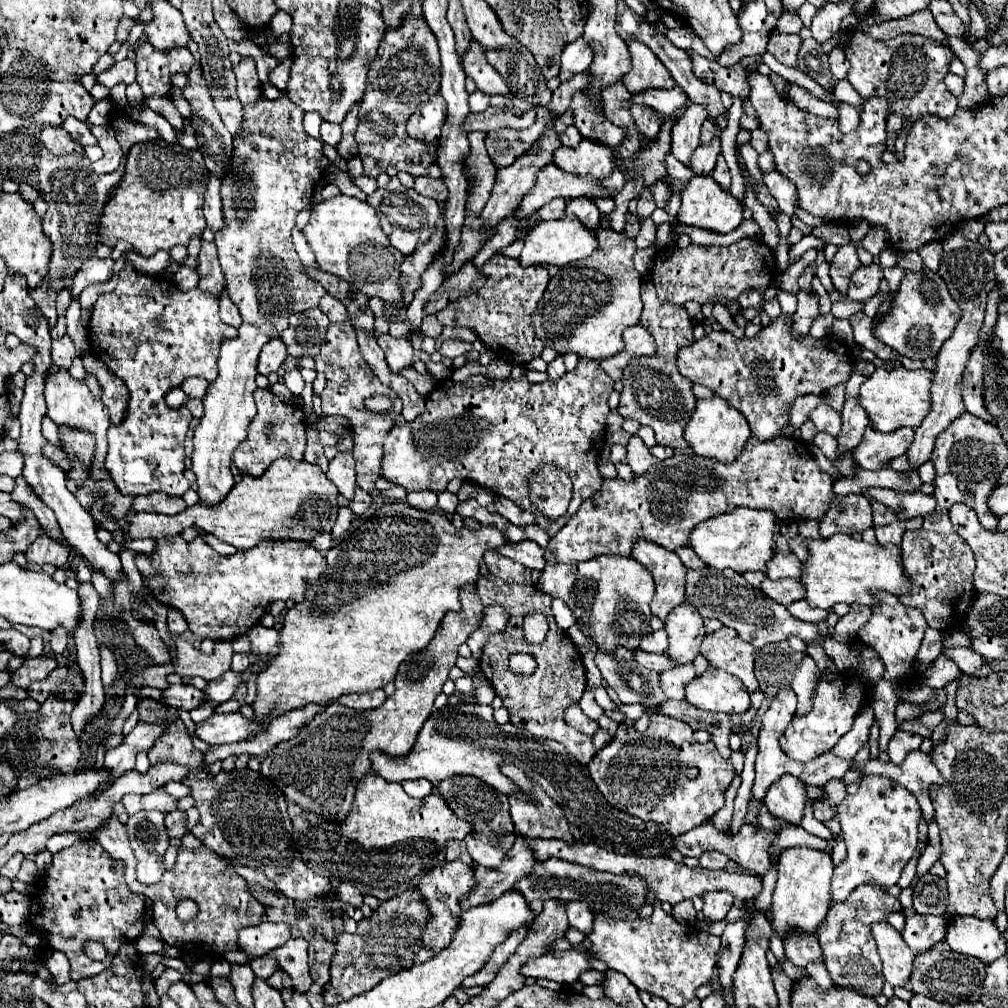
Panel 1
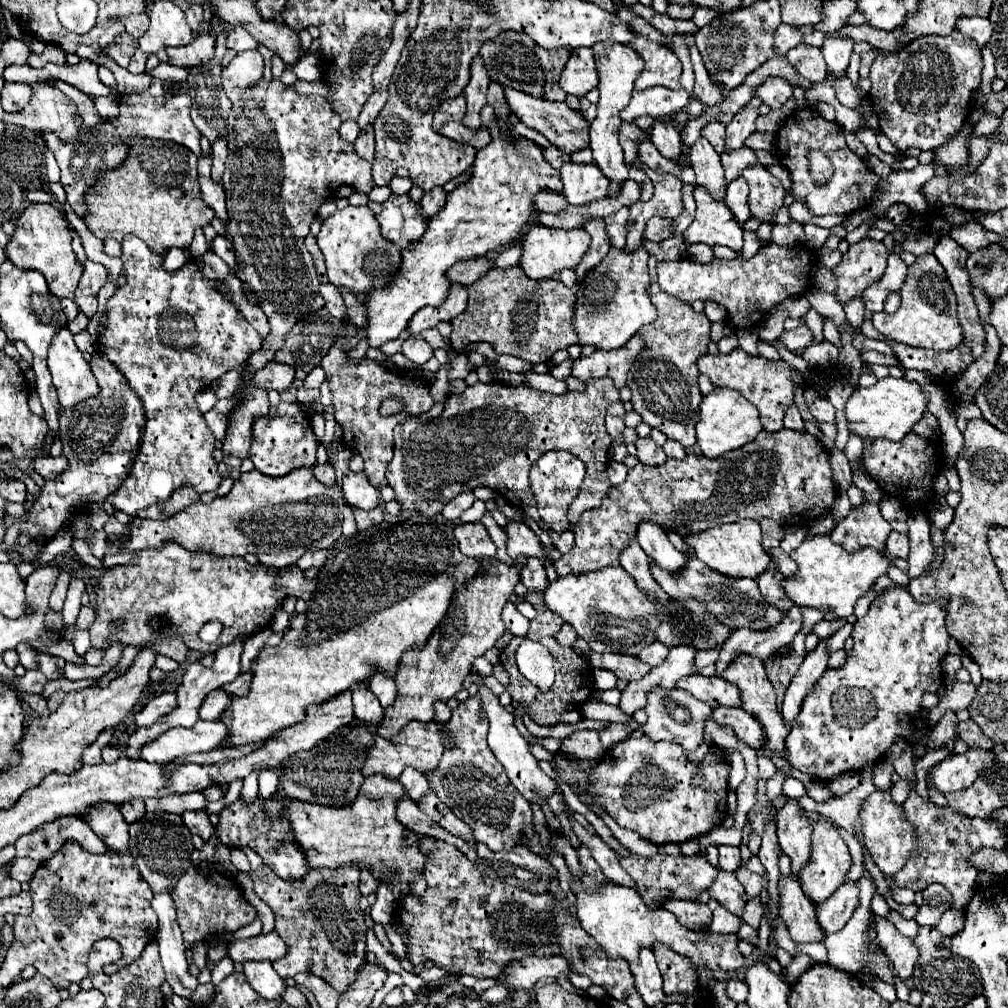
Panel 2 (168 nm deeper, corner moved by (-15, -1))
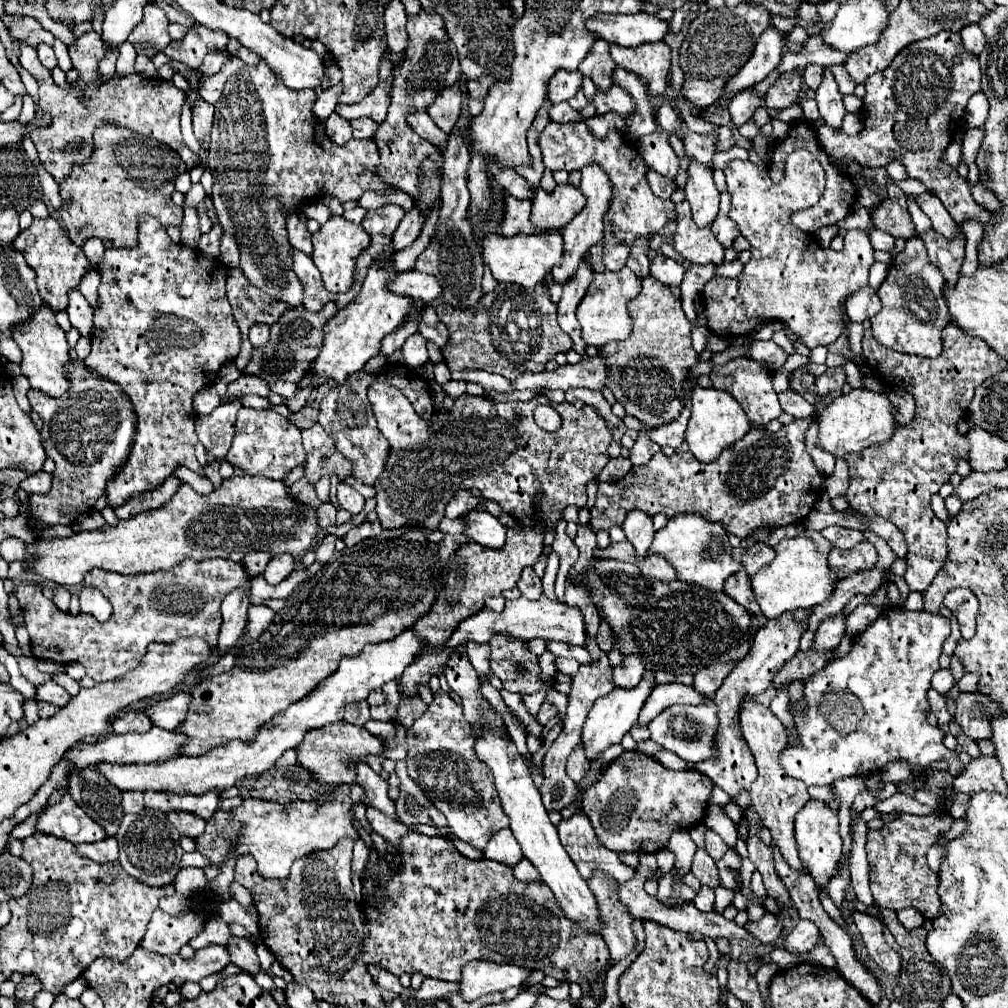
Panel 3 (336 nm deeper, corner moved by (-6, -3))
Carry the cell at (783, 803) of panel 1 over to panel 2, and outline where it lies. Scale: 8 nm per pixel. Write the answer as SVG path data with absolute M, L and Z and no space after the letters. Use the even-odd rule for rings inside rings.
M789 800L787 806L777 812L779 846L791 858L791 872L795 878L803 864L807 864L811 848L811 820L801 818L801 812L795 800Z

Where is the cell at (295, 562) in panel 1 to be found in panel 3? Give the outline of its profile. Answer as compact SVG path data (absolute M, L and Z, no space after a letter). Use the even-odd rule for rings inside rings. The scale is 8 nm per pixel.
M210 558L202 562L182 562L174 566L168 572L154 570L154 572L142 572L142 574L118 574L102 568L94 568L86 574L84 586L100 590L108 602L112 604L114 612L110 620L98 622L92 614L62 614L44 594L42 588L36 584L18 584L16 586L16 596L20 600L20 606L30 606L30 614L26 614L26 628L30 634L30 646L36 658L40 660L54 660L54 662L80 662L86 668L86 674L94 678L96 682L106 682L120 678L122 674L130 672L134 664L140 662L146 646L150 642L174 642L178 638L192 638L198 636L208 642L208 646L216 646L218 642L218 632L222 624L220 616L220 604L236 588L246 588L250 584L250 578L242 570L240 562L226 560L226 558Z

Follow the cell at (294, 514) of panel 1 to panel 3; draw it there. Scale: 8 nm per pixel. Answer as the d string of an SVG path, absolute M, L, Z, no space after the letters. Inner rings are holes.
M244 474L224 480L222 488L208 496L200 496L188 484L182 484L164 508L120 520L116 526L104 526L96 532L78 532L64 540L38 540L26 546L26 558L32 554L40 556L28 572L62 586L72 586L80 584L92 568L138 574L170 570L186 558L194 562L206 558L230 558L240 562L248 552L260 550L270 556L298 556L312 550L318 530L318 510L290 498L288 486L282 480L274 482Z

